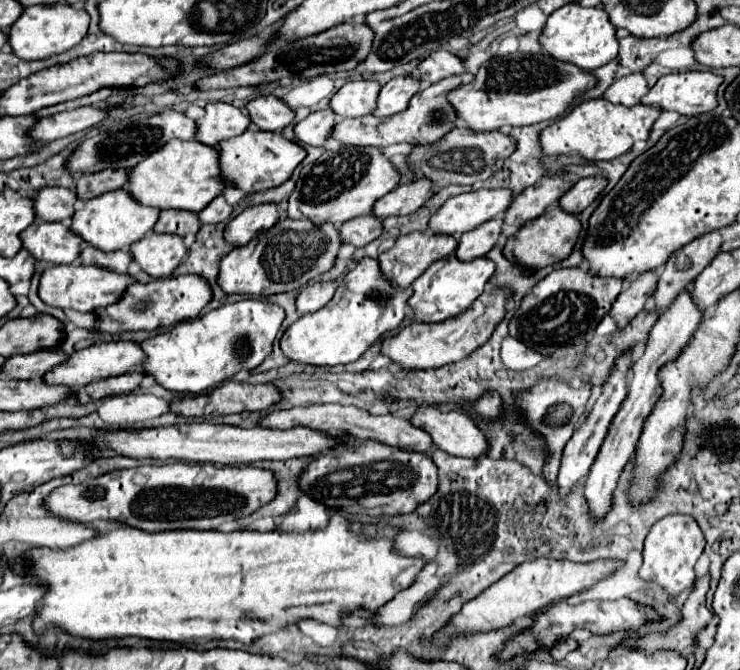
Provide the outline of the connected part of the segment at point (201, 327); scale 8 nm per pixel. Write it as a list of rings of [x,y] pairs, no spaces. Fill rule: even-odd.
[[[253,299],[227,303],[215,311],[205,313],[199,319],[179,323],[165,333],[157,333],[157,335],[145,339],[141,343],[141,349],[145,353],[145,361],[139,365],[139,369],[143,375],[155,377],[155,381],[163,389],[173,391],[177,395],[207,393],[215,385],[221,385],[221,383],[233,379],[233,375],[239,373],[239,369],[255,369],[257,365],[261,365],[263,359],[271,353],[273,339],[283,323],[283,317],[285,317],[283,309],[279,309],[279,305],[275,305],[275,303],[263,303],[263,301],[253,301]]]

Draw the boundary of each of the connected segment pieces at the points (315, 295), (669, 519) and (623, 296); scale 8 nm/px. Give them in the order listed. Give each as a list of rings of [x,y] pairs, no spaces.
[[[335,281],[313,283],[313,285],[303,287],[303,289],[299,291],[299,295],[297,295],[297,301],[295,301],[297,311],[299,311],[301,315],[319,311],[321,307],[325,307],[325,305],[331,301],[331,297],[333,297],[335,289],[337,289]]]
[[[667,515],[659,519],[649,535],[645,537],[643,547],[643,567],[639,571],[639,577],[645,581],[655,581],[663,587],[665,595],[681,595],[683,591],[691,589],[695,583],[695,563],[699,555],[703,553],[705,537],[697,525],[697,521],[689,515]]]
[[[643,273],[643,277],[635,277],[635,281],[631,281],[627,291],[619,293],[609,311],[609,317],[615,319],[617,329],[623,329],[635,315],[639,315],[645,309],[647,299],[655,291],[655,281],[655,273]]]

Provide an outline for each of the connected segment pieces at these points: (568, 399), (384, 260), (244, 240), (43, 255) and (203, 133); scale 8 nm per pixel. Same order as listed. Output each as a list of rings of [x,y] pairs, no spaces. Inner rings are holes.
[[[541,379],[531,391],[523,391],[517,397],[517,407],[525,413],[529,425],[543,435],[543,439],[547,441],[547,447],[551,451],[551,457],[545,463],[543,469],[543,477],[547,479],[549,487],[557,487],[557,471],[559,471],[559,461],[561,461],[561,451],[565,447],[565,443],[571,439],[573,431],[577,429],[577,419],[581,415],[585,415],[585,405],[589,401],[591,395],[591,387],[587,383],[583,383],[581,387],[569,387],[561,381],[555,379]],[[563,405],[569,407],[569,417],[561,421],[561,413],[563,413]]]
[[[413,231],[409,235],[401,235],[395,245],[379,255],[379,267],[385,279],[389,279],[393,285],[405,289],[409,287],[431,263],[449,257],[455,251],[457,239],[455,237],[435,237],[433,233],[423,233],[423,231]]]
[[[263,203],[245,209],[241,215],[231,219],[223,231],[223,239],[233,247],[247,245],[253,237],[267,231],[279,219],[279,207],[275,203]]]
[[[33,221],[25,231],[21,231],[23,249],[27,249],[35,259],[53,263],[53,265],[67,265],[77,261],[81,251],[81,237],[75,237],[69,227],[63,223],[45,223]]]
[[[207,103],[205,115],[197,119],[195,139],[199,139],[203,145],[217,147],[219,141],[243,133],[243,129],[249,125],[251,121],[247,121],[245,111],[229,103]]]

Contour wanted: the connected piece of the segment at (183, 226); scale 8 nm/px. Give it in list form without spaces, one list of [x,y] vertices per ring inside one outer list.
[[[161,211],[159,219],[155,223],[155,233],[173,233],[179,237],[185,237],[189,233],[197,233],[199,231],[199,217],[195,213],[187,213],[187,211]]]

